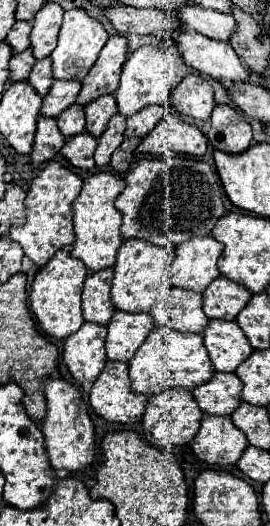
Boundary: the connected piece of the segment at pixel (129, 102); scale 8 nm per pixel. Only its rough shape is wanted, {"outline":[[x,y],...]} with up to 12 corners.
{"outline":[[140,46],[122,66],[118,112],[168,104],[192,68],[176,46]]}

